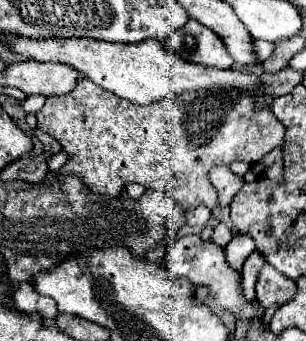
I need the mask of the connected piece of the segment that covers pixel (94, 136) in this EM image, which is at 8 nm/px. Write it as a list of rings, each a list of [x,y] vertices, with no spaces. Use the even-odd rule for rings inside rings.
[[[79,78],[69,94],[47,98],[41,112],[37,112],[37,128],[53,136],[61,144],[61,150],[69,154],[69,160],[59,174],[83,178],[83,184],[93,194],[117,198],[127,184],[135,182],[147,190],[169,192],[183,210],[197,204],[205,204],[211,210],[217,208],[215,188],[211,186],[207,172],[217,164],[231,164],[235,160],[255,164],[269,150],[281,146],[285,136],[285,126],[275,118],[271,106],[259,94],[239,92],[237,88],[213,88],[171,94],[159,102],[151,102],[151,106],[139,106],[99,88],[87,78]],[[151,164],[157,164],[157,168],[151,170]]]

